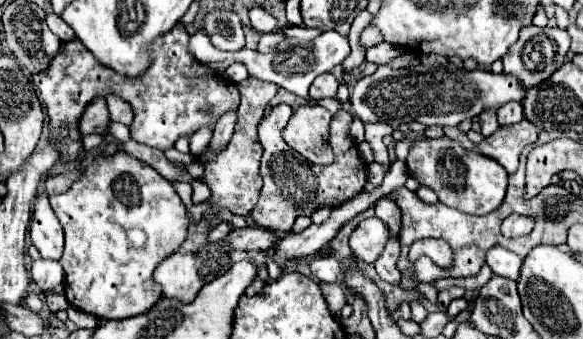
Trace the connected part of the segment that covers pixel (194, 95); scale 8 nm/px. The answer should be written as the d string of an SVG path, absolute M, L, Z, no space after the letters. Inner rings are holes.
M182 23L174 25L172 31L158 37L152 49L154 61L150 69L136 79L122 77L110 67L100 65L78 39L62 43L62 49L58 57L52 59L48 73L40 73L34 77L34 85L38 87L40 101L46 105L52 129L56 129L60 123L70 125L70 135L64 145L60 145L62 157L66 161L74 161L78 157L78 153L82 151L78 119L84 107L94 97L102 97L108 93L114 93L132 105L134 121L129 126L131 138L160 151L174 147L180 137L190 137L203 126L214 128L216 121L224 113L236 111L240 105L238 87L234 83L226 85L226 81L212 67L198 63L188 49L188 39L190 35L186 33ZM208 109L212 109L212 113L208 113ZM192 125L196 127L192 129Z

